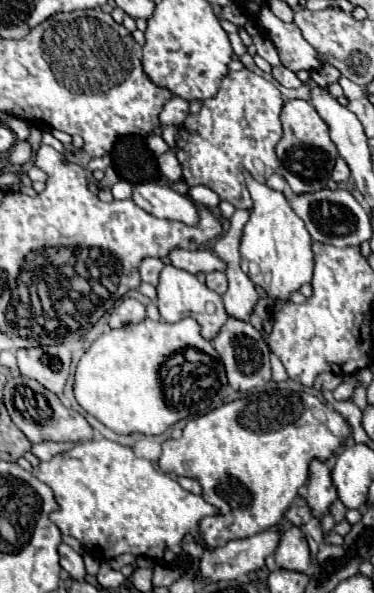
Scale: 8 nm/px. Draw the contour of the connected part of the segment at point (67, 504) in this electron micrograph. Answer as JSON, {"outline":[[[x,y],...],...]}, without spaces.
{"outline":[[[105,438],[77,444],[69,452],[53,456],[49,462],[41,462],[37,468],[33,468],[33,476],[45,482],[53,490],[59,502],[59,510],[51,512],[49,516],[51,522],[57,524],[63,534],[77,538],[83,544],[85,552],[97,558],[99,562],[111,560],[121,554],[133,554],[137,558],[145,556],[153,564],[161,564],[161,566],[175,566],[175,564],[191,566],[195,558],[183,552],[185,534],[191,534],[195,542],[207,548],[207,544],[201,538],[199,522],[207,516],[219,514],[219,510],[213,504],[207,504],[201,496],[195,496],[183,490],[177,480],[161,472],[151,460],[139,458],[133,454],[131,448]]]}

